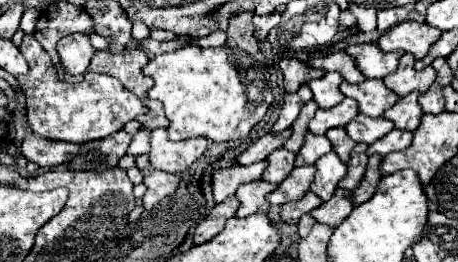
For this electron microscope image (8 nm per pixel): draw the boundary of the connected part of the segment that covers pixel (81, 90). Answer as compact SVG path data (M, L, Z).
M24 36L20 52L30 66L30 72L26 76L20 76L18 82L22 84L22 90L26 94L28 126L38 136L82 144L88 140L106 138L118 132L124 124L128 124L136 116L148 112L142 100L128 92L116 78L110 78L106 74L88 72L86 78L78 84L60 80L58 70L54 68L50 56L34 36Z

